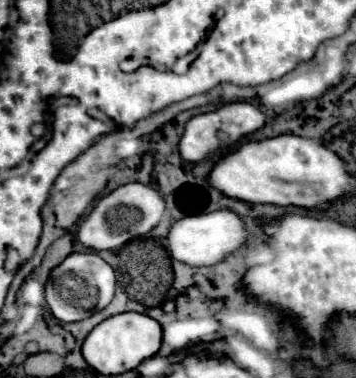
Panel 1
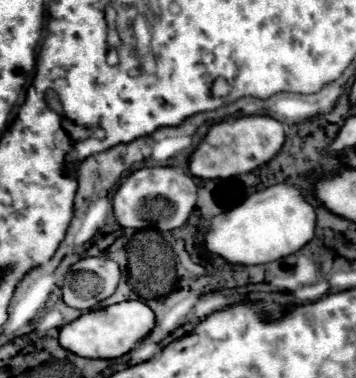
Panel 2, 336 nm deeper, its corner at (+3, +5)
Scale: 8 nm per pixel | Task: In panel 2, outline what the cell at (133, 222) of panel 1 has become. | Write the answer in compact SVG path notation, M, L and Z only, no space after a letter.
M140 168L126 176L114 194L114 218L122 228L180 228L196 206L196 186L180 168Z

